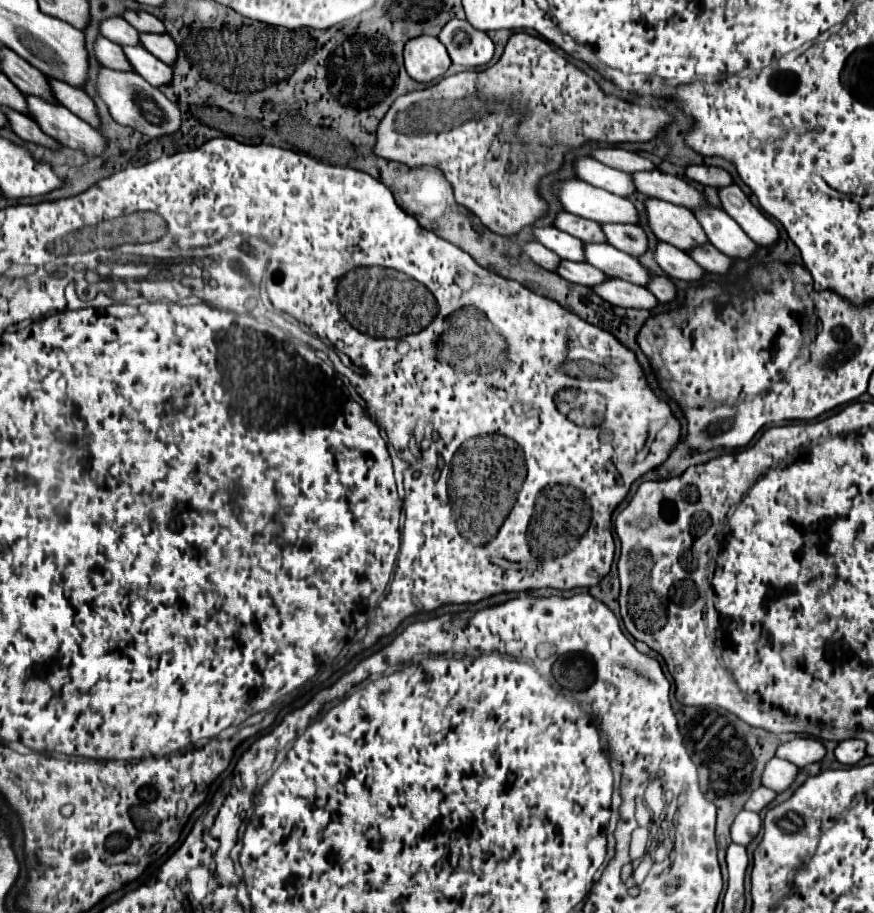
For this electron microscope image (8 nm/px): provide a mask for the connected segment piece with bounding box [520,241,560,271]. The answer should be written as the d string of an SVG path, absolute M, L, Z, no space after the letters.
M528 241L522 247L522 253L526 253L534 263L538 263L540 267L548 269L548 271L556 271L556 261L560 261L560 257L556 257L556 253L552 253L550 249L546 249L544 245L536 243L536 241Z

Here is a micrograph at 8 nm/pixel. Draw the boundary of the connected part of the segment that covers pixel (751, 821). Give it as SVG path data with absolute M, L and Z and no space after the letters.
M742 809L742 811L736 815L736 819L734 819L732 827L730 827L732 841L734 841L734 843L740 843L740 845L748 845L748 843L758 835L760 825L762 825L762 821L760 821L758 813Z

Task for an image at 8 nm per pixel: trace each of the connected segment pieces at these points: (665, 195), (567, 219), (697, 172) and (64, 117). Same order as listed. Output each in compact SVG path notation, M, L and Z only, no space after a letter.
M658 169L632 173L632 181L636 185L636 191L646 197L660 197L668 203L682 205L688 209L696 209L696 205L706 203L702 193L692 185L688 185L684 179L672 177Z
M560 211L556 215L554 227L578 237L580 241L588 241L588 243L604 243L606 241L606 237L604 237L604 233L600 233L600 225L596 221L576 217L576 215L566 213L566 211Z
M690 165L686 167L686 177L710 187L726 187L732 183L732 177L728 171L720 167L710 167L710 165Z
M26 95L26 103L30 117L60 145L80 149L90 157L102 153L104 137L98 133L98 129L70 113L64 105L50 103L38 95Z

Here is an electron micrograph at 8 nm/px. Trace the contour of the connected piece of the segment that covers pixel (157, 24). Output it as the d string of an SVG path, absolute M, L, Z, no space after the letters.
M124 9L122 17L136 27L142 33L164 33L164 25L160 19L156 19L154 15L146 13L146 11L136 11L136 9Z

